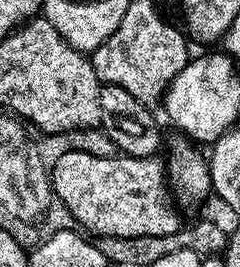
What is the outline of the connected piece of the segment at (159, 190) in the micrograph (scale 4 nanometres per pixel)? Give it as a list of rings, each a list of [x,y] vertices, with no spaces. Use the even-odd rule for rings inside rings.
[[[71,149],[55,161],[50,188],[71,212],[71,220],[96,238],[103,236],[165,236],[181,228],[175,205],[167,201],[165,165],[158,156],[98,157]],[[160,160],[160,161],[159,161]],[[87,229],[88,230],[87,230]]]

